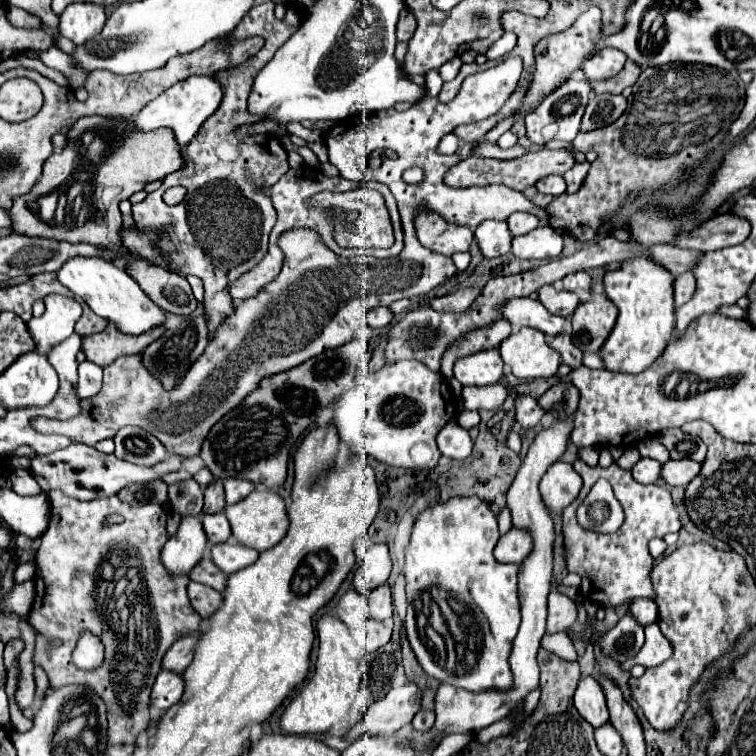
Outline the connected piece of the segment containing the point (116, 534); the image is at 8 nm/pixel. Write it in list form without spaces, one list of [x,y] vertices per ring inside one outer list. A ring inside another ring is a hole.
[[[53,489],[49,491],[51,503],[51,523],[41,537],[41,547],[37,551],[37,573],[35,573],[35,603],[29,613],[29,625],[35,631],[35,653],[33,665],[45,669],[51,687],[83,685],[91,687],[107,705],[109,719],[109,741],[107,745],[135,745],[139,733],[151,727],[151,687],[157,673],[161,671],[161,661],[167,649],[181,637],[193,635],[201,629],[201,617],[191,607],[187,599],[187,577],[173,579],[161,565],[159,553],[167,539],[167,515],[169,511],[161,505],[127,505],[119,497],[79,501],[67,497],[65,493]],[[109,515],[121,515],[123,523],[109,525],[105,519]],[[81,571],[79,577],[75,573]],[[89,629],[101,635],[105,643],[107,663],[93,673],[77,671],[71,663],[71,651],[77,643],[77,635]],[[51,639],[61,639],[57,649],[49,647]]]

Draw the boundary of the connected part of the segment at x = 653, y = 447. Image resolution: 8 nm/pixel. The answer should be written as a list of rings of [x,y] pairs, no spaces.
[[[647,437],[639,443],[639,453],[641,453],[641,457],[653,457],[659,463],[665,463],[669,459],[669,451],[659,441],[655,441],[653,437]]]

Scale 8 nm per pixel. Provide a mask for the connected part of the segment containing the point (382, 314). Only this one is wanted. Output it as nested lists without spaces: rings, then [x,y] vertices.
[[[375,307],[373,311],[369,311],[365,321],[367,321],[369,327],[385,327],[391,319],[393,319],[393,315],[387,307]]]

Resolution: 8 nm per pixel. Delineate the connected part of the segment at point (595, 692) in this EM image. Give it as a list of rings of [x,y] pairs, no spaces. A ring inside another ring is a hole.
[[[581,677],[577,691],[573,695],[573,703],[581,717],[589,721],[593,727],[601,727],[603,723],[609,721],[607,705],[605,705],[605,695],[597,679],[593,677]]]

